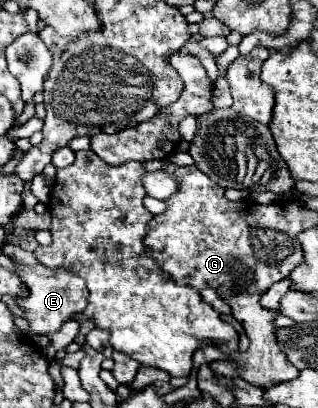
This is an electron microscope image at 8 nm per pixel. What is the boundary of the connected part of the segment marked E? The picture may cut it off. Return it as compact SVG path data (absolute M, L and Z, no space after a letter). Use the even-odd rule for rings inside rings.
M16 264L16 270L20 272L20 278L24 280L24 284L30 288L30 296L18 298L16 304L24 310L24 318L28 320L30 332L34 336L50 336L52 332L58 332L66 320L72 320L74 314L86 308L86 296L88 296L86 282L80 280L70 270L66 272L56 270L54 278L42 278L36 272L32 272L28 266L22 266L22 264Z

